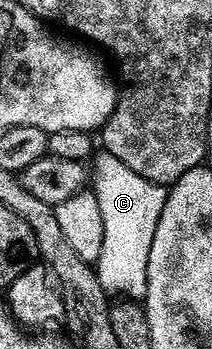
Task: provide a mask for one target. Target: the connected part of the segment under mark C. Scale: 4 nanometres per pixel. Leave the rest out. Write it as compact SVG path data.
M96 152L94 161L93 192L105 223L105 239L97 262L101 287L108 295L119 293L115 295L123 299L142 298L147 291L149 243L153 243L153 231L157 231L157 219L161 219L167 189L149 179L141 179L137 171L129 171L129 167L112 153Z

